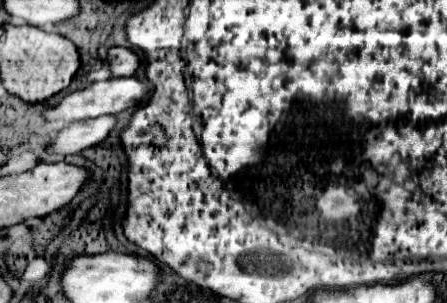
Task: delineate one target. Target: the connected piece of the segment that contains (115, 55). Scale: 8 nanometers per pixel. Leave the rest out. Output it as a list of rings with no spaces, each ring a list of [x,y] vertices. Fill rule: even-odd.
[[[123,46],[111,48],[107,52],[107,60],[111,62],[113,76],[135,76],[137,68],[141,66],[141,58],[133,50]]]

